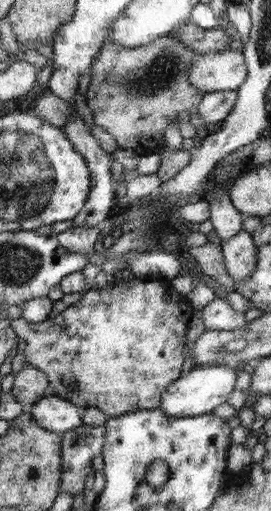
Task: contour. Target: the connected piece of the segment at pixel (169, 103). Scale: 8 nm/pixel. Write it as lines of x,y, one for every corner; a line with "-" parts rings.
163,36
143,47
127,49
106,43
91,65
91,83
86,102
94,117
94,125
103,127
117,140
121,150
133,149
135,154
157,154
160,164
156,174
162,183
171,181
193,159
183,148
171,151
165,139
166,129
177,125
177,115
200,104
205,93
189,82
191,66
198,56
195,51

